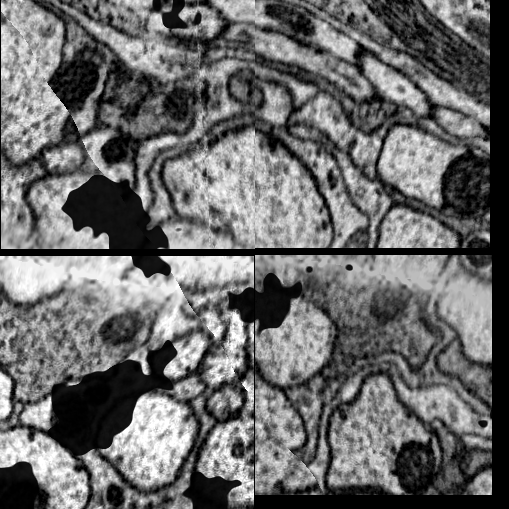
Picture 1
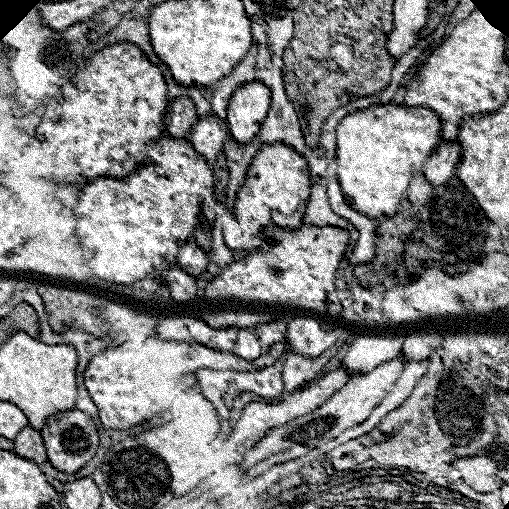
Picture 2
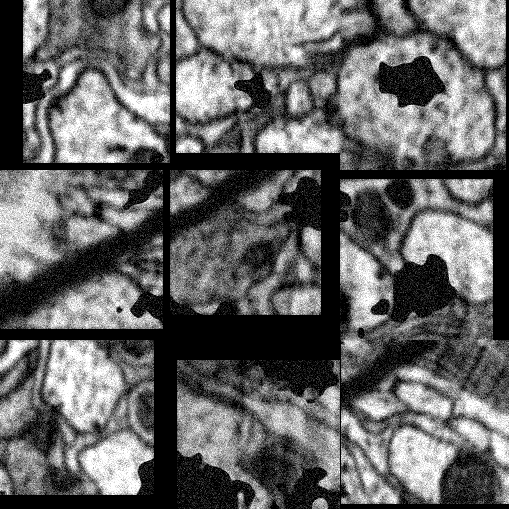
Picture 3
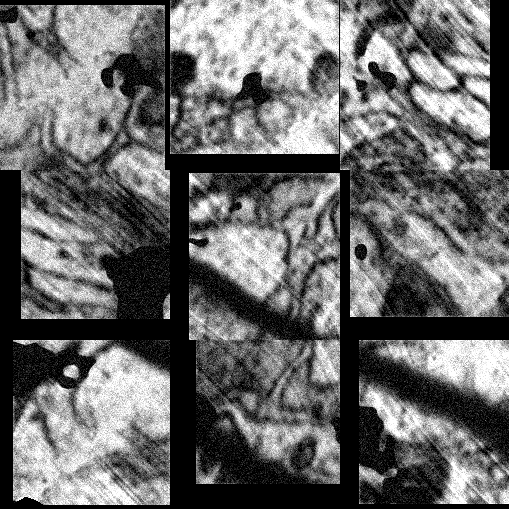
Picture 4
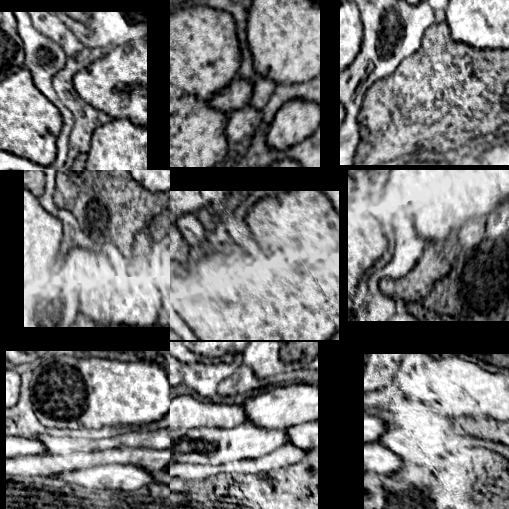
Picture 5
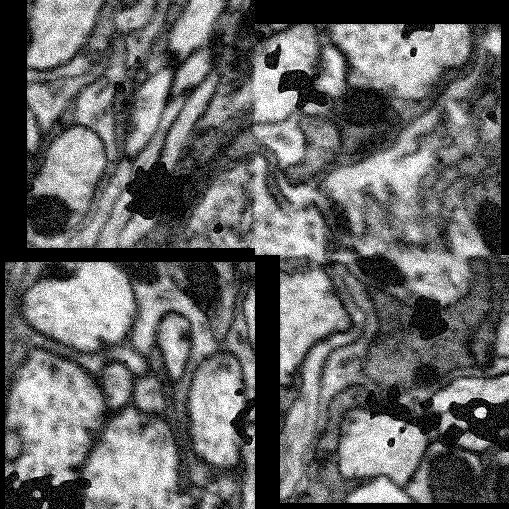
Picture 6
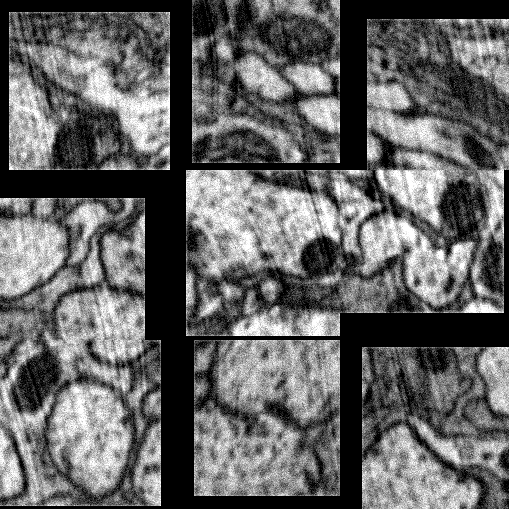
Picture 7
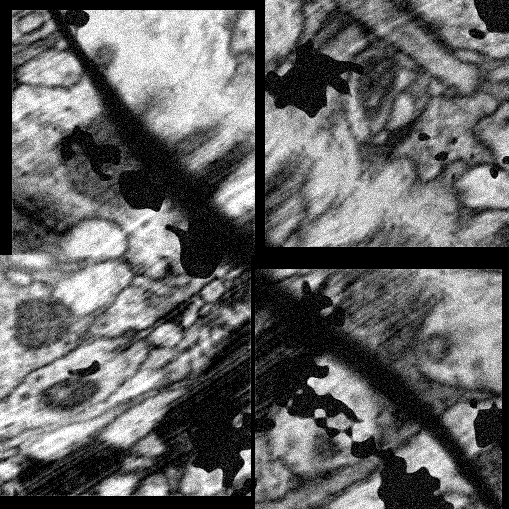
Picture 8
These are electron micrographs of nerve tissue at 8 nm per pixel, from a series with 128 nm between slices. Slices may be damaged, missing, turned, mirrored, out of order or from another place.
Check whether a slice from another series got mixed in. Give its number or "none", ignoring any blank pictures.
8

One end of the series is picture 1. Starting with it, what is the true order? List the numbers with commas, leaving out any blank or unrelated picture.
1, 3, 2, 5, 4, 7, 6

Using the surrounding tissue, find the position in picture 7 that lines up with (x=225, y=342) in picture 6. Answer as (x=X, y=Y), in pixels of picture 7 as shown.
(x=32, y=323)

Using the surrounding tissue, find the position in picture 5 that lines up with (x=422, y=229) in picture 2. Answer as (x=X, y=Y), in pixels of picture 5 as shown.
(x=449, y=282)

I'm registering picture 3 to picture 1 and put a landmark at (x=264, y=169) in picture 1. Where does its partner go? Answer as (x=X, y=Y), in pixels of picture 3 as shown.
(x=105, y=286)

